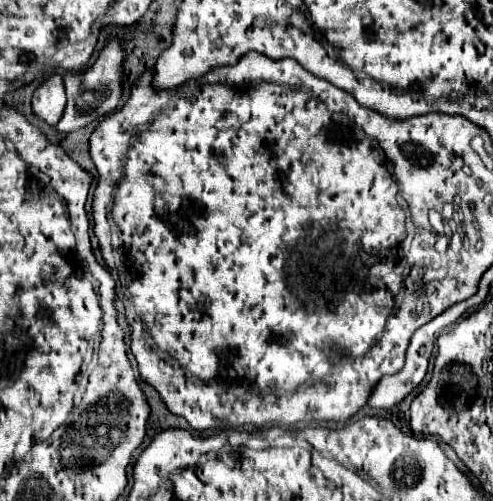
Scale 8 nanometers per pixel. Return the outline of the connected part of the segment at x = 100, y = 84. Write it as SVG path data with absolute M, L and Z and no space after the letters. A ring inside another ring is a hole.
M109 38L107 44L103 46L99 58L95 60L95 64L85 70L85 72L77 72L77 74L65 74L63 82L65 82L65 90L67 90L67 106L65 106L65 114L63 118L57 122L57 130L59 132L73 132L79 130L95 120L105 118L107 114L111 114L119 100L123 98L123 66L125 66L125 50L121 46L119 38Z

